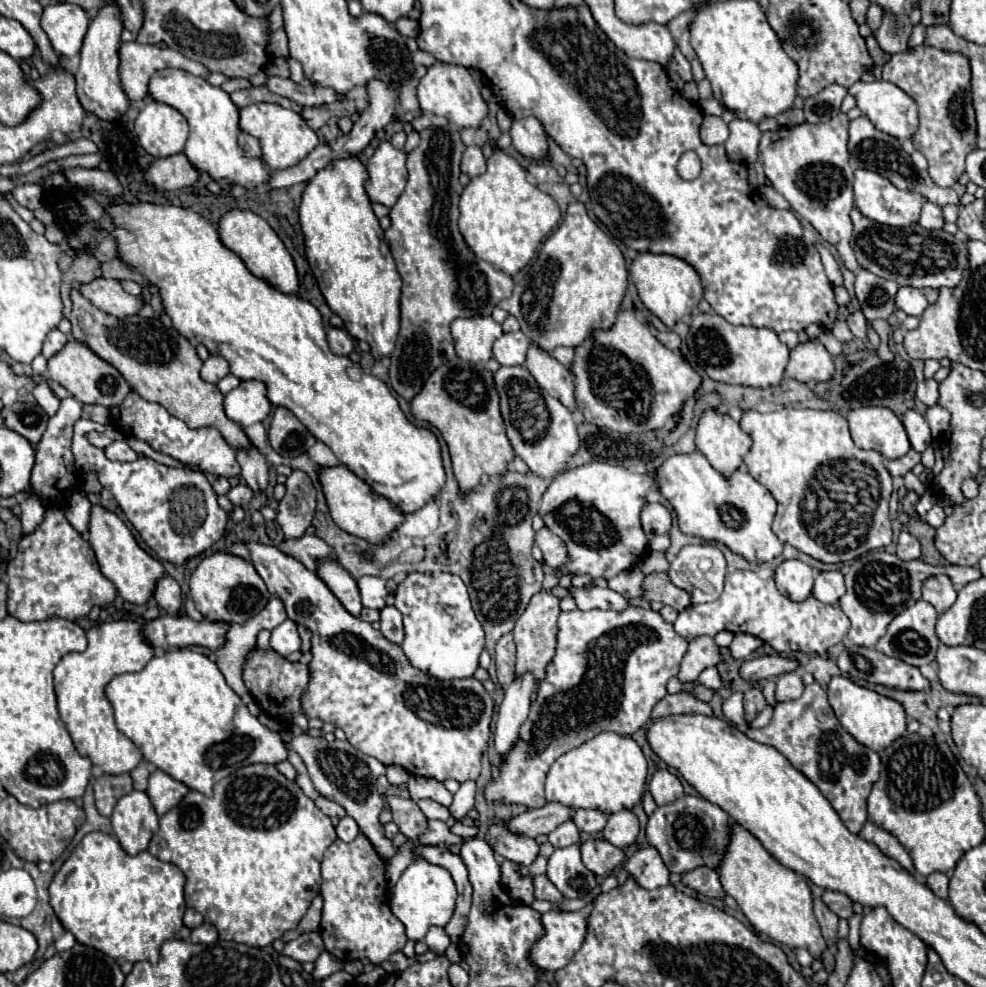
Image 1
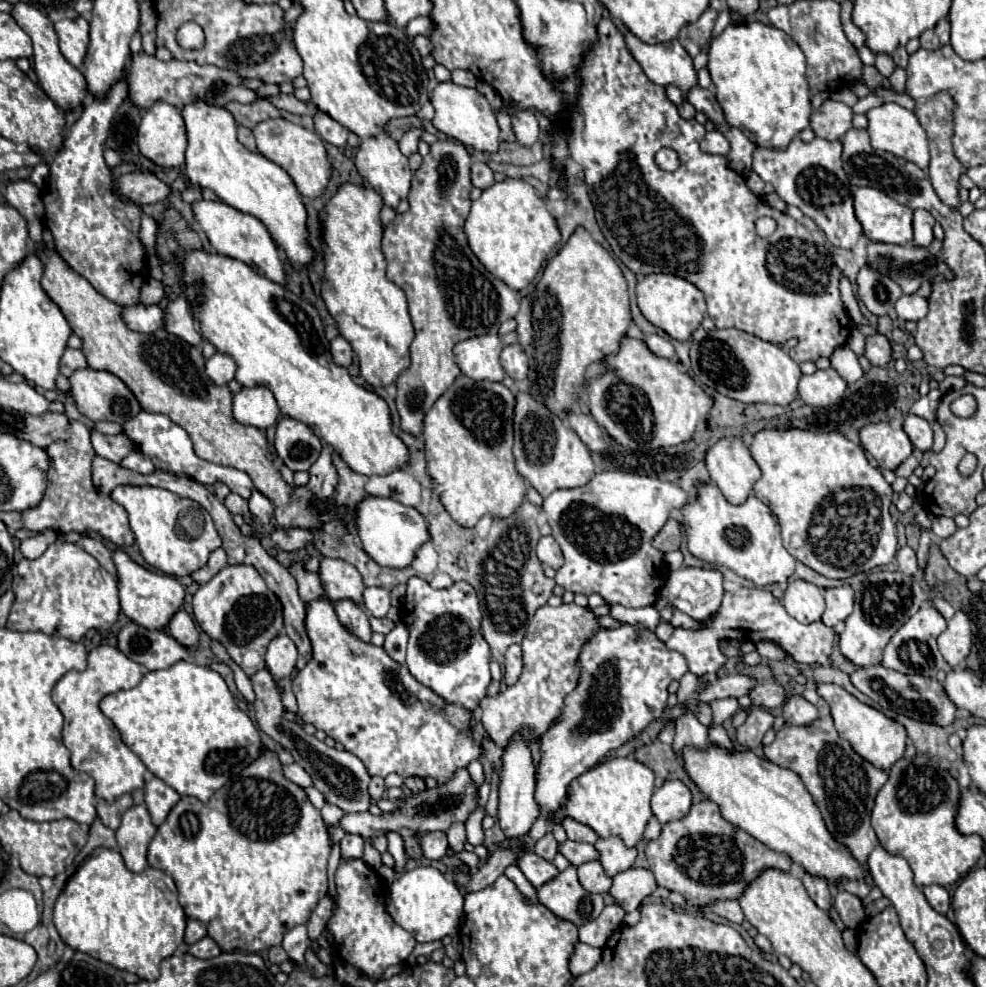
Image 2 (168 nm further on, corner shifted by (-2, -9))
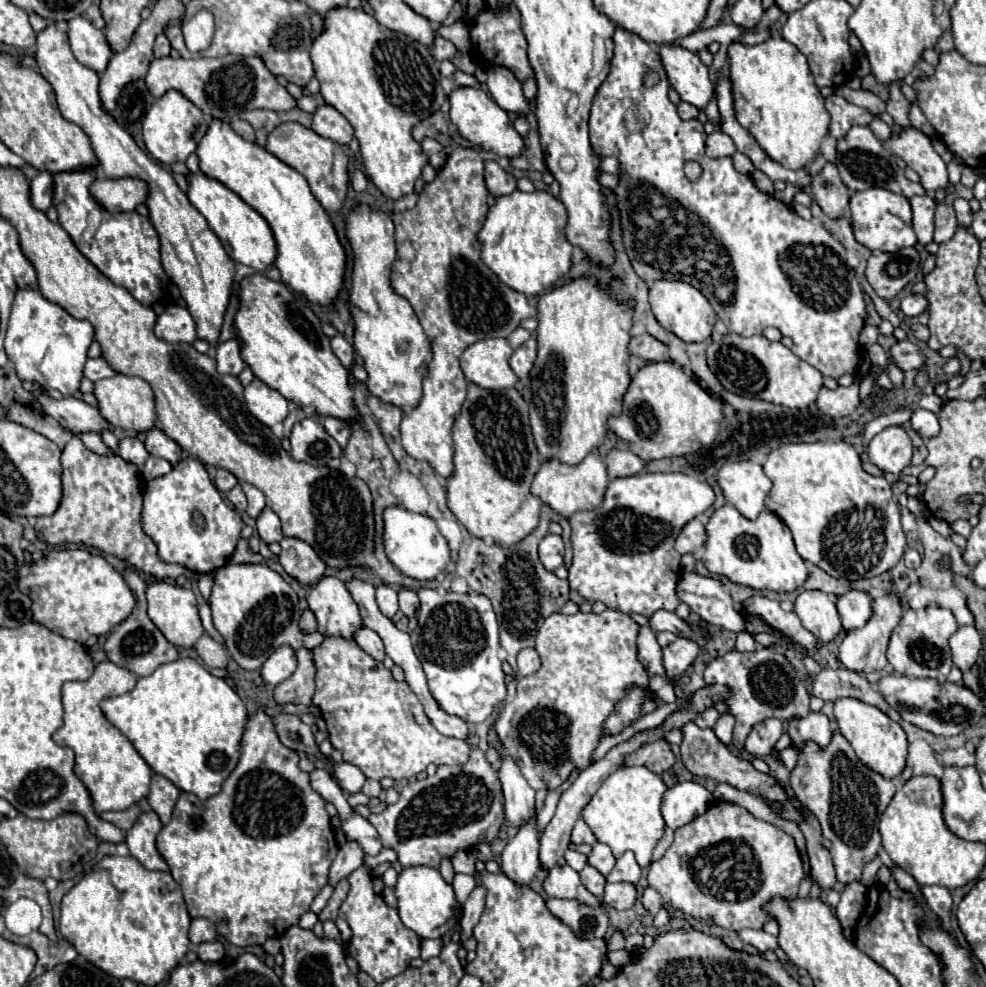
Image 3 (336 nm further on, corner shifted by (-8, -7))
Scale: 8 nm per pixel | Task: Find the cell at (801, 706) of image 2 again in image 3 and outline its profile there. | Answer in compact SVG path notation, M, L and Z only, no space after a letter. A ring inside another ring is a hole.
M809 713L803 719L791 719L787 733L791 737L791 747L799 749L799 745L813 741L819 745L819 749L825 749L833 737L833 731L829 727L829 719L823 713Z

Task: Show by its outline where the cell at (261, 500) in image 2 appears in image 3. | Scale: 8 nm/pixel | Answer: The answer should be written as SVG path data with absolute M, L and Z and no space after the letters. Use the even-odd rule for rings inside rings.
M265 509L261 513L261 517L257 519L257 533L259 537L269 545L269 543L279 543L283 539L283 533L281 533L281 521L279 517L271 511L271 509Z

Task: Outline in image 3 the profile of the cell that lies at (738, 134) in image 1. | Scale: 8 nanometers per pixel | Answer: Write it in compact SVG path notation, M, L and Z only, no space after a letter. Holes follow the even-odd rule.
M735 153L735 155L733 155L733 163L735 163L735 169L737 169L739 173L745 173L745 175L753 175L753 173L755 173L753 163L751 163L749 157L743 155L743 153Z

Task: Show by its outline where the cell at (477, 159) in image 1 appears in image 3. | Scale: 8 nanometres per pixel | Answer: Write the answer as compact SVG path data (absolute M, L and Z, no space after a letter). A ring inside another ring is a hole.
M485 161L485 183L493 197L503 197L517 189L515 175L501 169L495 161Z

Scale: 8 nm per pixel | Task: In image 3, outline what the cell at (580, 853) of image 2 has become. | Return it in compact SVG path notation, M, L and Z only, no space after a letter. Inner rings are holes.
M595 843L593 845L593 853L589 855L589 865L595 867L601 875L607 877L607 873L611 873L613 865L615 865L615 857L611 853L611 849L603 843Z

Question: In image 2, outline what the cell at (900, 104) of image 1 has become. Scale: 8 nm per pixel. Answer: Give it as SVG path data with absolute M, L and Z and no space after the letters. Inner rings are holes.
M883 103L879 107L869 109L867 119L869 119L867 131L869 131L869 137L871 137L873 149L889 151L897 157L903 157L907 161L917 163L921 169L927 169L927 165L929 165L929 139L927 139L925 129L921 127L915 113L911 113L909 109L905 109L897 103Z

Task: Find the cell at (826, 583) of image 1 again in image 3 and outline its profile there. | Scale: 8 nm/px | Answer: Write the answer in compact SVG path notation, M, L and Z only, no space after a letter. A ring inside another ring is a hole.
M847 591L837 599L837 611L847 631L863 627L873 613L873 601L865 591Z

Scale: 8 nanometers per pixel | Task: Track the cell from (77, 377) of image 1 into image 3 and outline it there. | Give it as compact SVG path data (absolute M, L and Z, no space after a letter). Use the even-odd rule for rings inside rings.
M115 375L111 379L101 379L95 383L95 397L99 401L101 415L117 429L129 429L137 433L147 433L157 423L155 413L155 393L149 387L147 381L141 377L129 377L129 375Z

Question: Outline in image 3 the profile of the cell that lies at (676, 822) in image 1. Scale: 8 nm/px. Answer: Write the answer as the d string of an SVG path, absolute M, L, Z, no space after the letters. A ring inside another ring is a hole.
M719 801L713 803L703 815L675 831L675 841L667 849L663 859L651 863L647 881L649 887L657 889L663 897L663 905L679 909L693 919L711 919L717 927L741 931L745 927L763 929L765 923L773 921L775 917L765 911L767 901L771 901L771 897L783 897L785 901L797 899L797 889L803 877L805 871L801 855L791 835L771 823L755 819L741 805Z

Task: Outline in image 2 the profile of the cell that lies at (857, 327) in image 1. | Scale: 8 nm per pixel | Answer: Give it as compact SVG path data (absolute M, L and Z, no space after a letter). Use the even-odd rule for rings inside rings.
M875 333L875 335L867 335L865 337L865 357L873 363L873 365L881 365L885 367L887 361L891 359L891 343L887 337Z

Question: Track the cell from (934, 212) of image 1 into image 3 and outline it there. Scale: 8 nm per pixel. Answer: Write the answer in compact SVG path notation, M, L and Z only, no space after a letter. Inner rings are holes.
M915 195L909 203L913 209L913 229L917 233L917 241L927 245L933 241L933 213L937 203L929 195Z

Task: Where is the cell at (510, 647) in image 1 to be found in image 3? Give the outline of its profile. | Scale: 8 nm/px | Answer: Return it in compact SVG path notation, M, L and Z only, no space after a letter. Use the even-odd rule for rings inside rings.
M523 649L517 655L517 671L519 675L531 675L539 669L539 653L535 649Z

